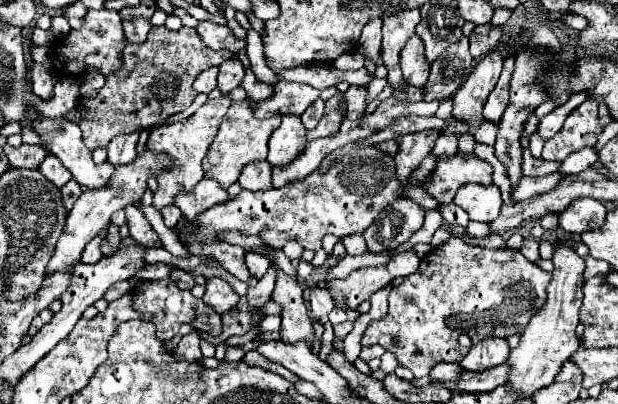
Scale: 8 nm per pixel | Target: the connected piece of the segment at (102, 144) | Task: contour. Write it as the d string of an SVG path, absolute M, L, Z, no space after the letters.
M165 26L153 28L141 46L125 46L125 66L107 78L99 96L79 102L87 104L87 112L83 112L79 122L83 130L83 142L89 150L107 148L107 144L119 134L151 128L165 118L183 112L197 96L193 90L195 78L211 66L221 66L227 58L231 58L231 54L225 50L209 50L193 28L183 26L179 32L171 32Z

